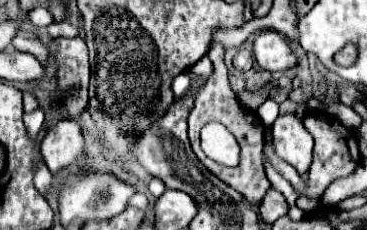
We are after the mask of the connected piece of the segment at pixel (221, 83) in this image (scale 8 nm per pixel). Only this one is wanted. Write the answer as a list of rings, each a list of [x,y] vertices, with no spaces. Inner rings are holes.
[[[214,43],[212,49],[208,51],[208,57],[214,61],[214,75],[196,93],[194,109],[190,111],[190,117],[188,117],[188,137],[190,137],[190,143],[192,143],[192,151],[196,153],[196,157],[200,159],[200,163],[208,171],[212,171],[226,185],[234,187],[238,193],[242,193],[250,203],[258,205],[262,201],[262,197],[266,195],[266,191],[270,189],[270,181],[266,179],[264,165],[262,165],[262,145],[264,145],[264,131],[266,131],[266,127],[260,123],[260,119],[258,119],[256,113],[250,113],[250,111],[242,111],[240,109],[240,105],[236,101],[236,93],[230,89],[230,83],[228,83],[228,69],[224,65],[224,51],[226,49],[220,43]],[[208,121],[218,121],[218,123],[226,125],[228,131],[236,137],[236,141],[240,141],[242,159],[240,159],[240,165],[238,167],[232,169],[232,167],[224,167],[220,163],[212,163],[212,159],[208,159],[204,155],[204,151],[200,149],[200,129]]]

